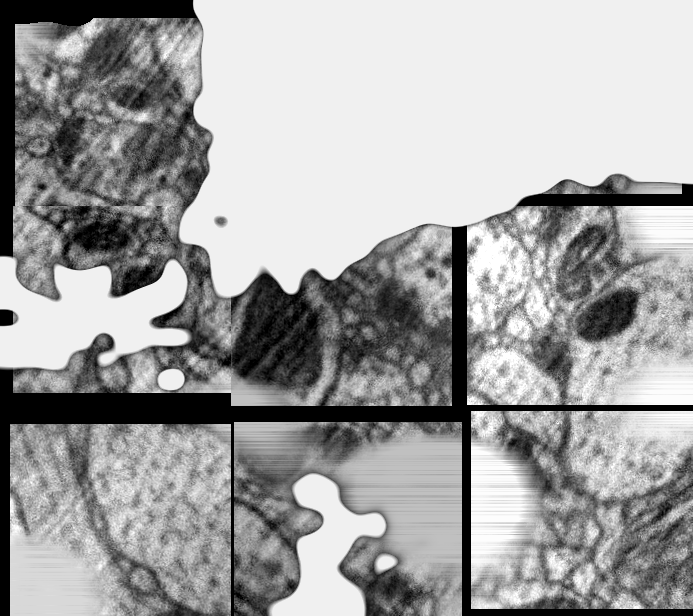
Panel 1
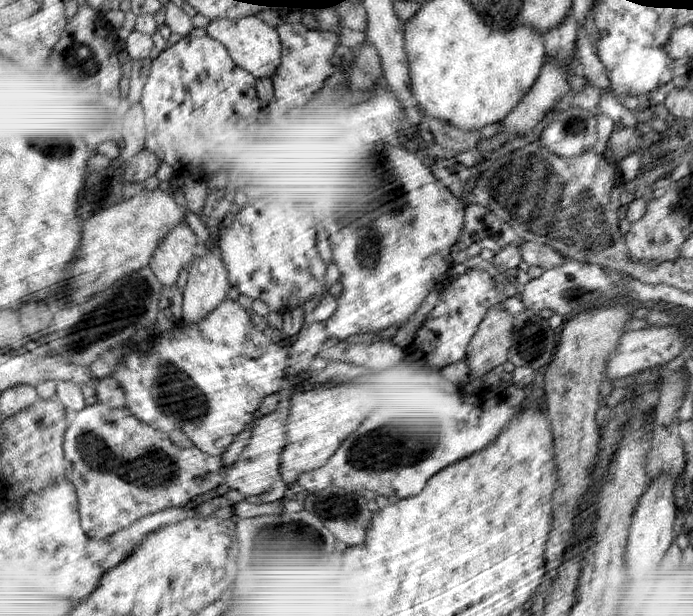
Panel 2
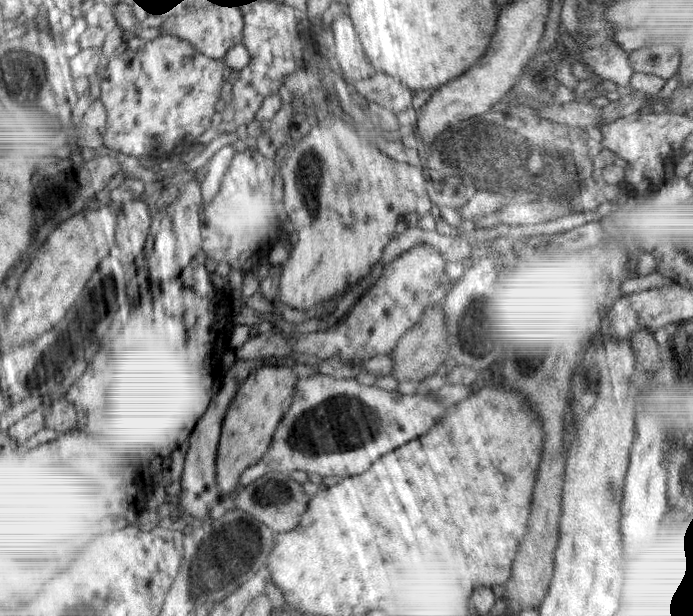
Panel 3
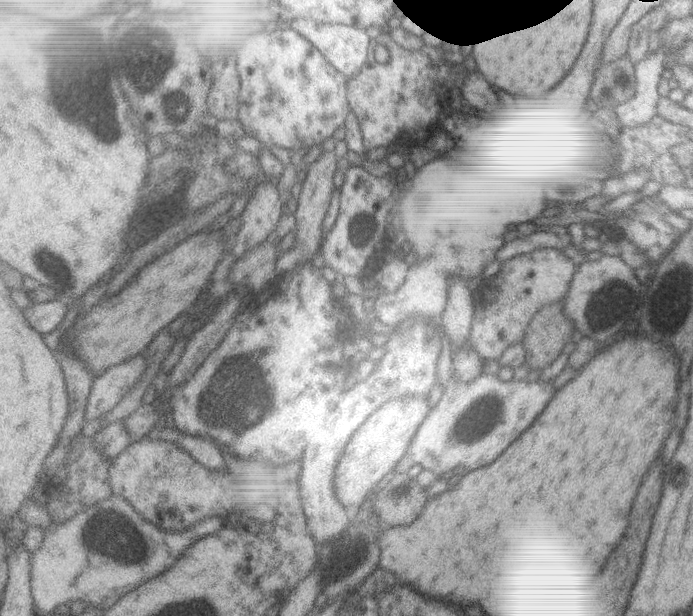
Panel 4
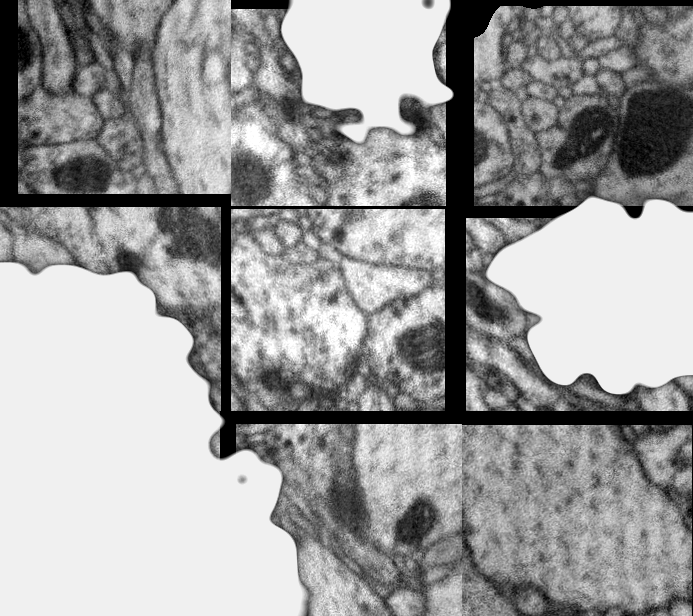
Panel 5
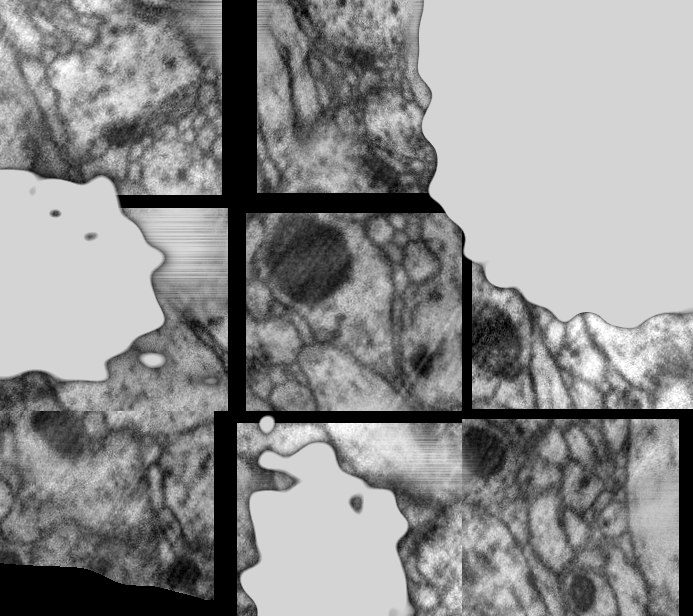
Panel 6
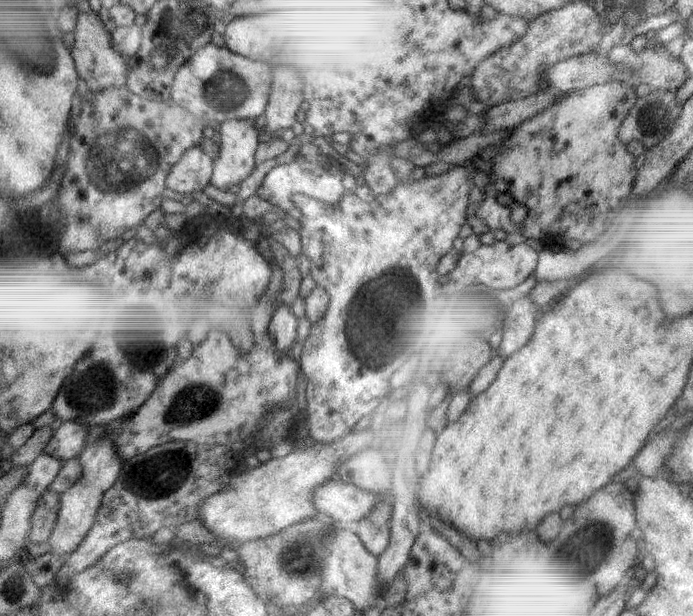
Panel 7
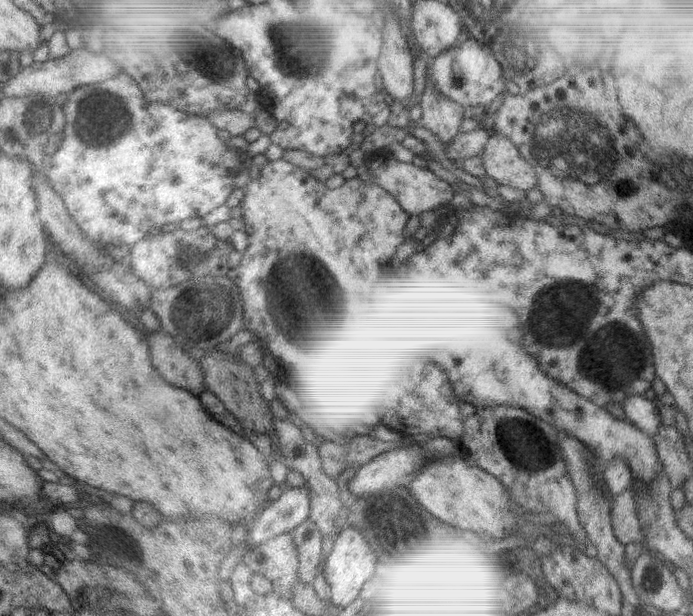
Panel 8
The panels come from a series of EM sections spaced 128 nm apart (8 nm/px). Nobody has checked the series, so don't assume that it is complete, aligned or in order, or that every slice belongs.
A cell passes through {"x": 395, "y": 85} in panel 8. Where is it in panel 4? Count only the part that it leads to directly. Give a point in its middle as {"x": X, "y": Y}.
{"x": 317, "y": 187}

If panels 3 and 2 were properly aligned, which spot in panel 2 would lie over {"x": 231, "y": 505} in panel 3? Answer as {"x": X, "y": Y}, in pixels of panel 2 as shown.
{"x": 296, "y": 510}

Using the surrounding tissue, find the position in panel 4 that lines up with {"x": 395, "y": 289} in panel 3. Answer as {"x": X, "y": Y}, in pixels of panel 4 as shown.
{"x": 522, "y": 279}

